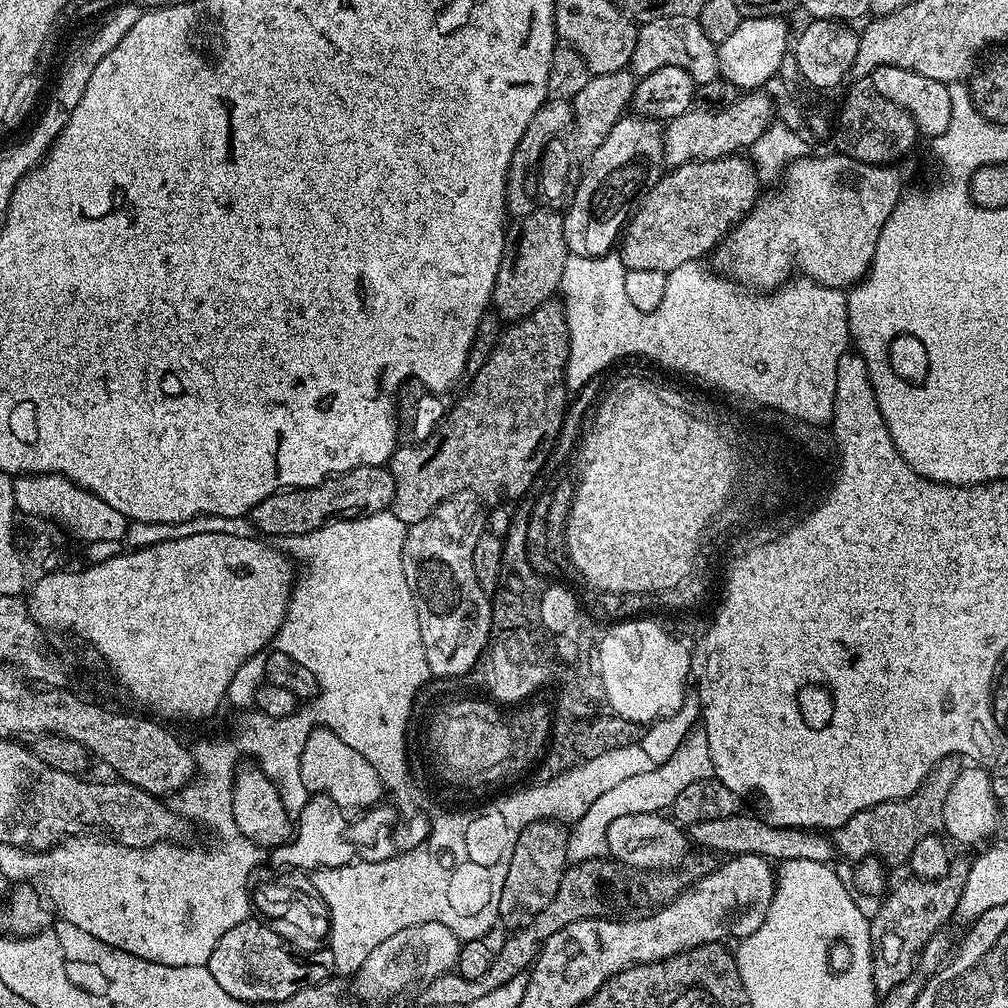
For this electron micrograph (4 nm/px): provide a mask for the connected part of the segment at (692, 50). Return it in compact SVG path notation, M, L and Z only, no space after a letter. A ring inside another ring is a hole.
M699 19L651 20L637 27L631 71L641 77L654 74L654 70L662 70L662 66L682 66L682 70L686 70L686 74L690 74L698 86L720 76L718 46L706 36Z

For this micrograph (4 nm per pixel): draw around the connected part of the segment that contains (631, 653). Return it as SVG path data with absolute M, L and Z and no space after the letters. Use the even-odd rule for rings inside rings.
M650 618L641 624L623 624L616 632L608 632L608 640L604 640L604 684L608 684L608 696L612 696L611 711L641 726L675 714L683 705L689 687L692 654L671 633L656 628Z

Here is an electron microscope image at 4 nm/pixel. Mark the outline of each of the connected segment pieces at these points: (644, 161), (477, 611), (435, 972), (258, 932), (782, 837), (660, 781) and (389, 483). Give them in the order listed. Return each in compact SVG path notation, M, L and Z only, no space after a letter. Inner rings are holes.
M625 114L614 126L614 130L606 134L606 142L592 151L574 185L576 193L568 204L568 212L563 213L566 246L571 255L598 258L609 255L617 247L629 216L636 211L647 192L660 181L664 164L663 138L661 121L652 120L648 116Z
M459 492L446 498L422 522L411 525L404 533L402 570L406 586L414 598L422 646L426 650L429 673L436 676L464 676L481 663L492 634L492 602L474 576L474 545L486 530L486 508L471 492Z
M442 922L406 926L406 930L398 930L398 934L386 938L386 942L371 952L366 962L362 962L355 976L351 977L351 991L361 1002L392 1000L402 995L411 984L419 985L453 971L458 962L461 943L454 930L450 930L450 926L442 926Z
M256 918L244 920L222 934L206 967L218 986L226 990L226 994L249 1005L275 1006L290 998L290 994L298 994L298 990L321 984L323 980L331 980L337 975L332 952L321 950L305 954L296 951L281 936L274 934L274 930L270 930L267 924Z
M741 812L729 818L716 818L709 821L692 823L686 828L689 841L708 850L726 852L725 855L744 855L754 853L756 856L766 857L773 862L806 860L833 863L837 857L835 843L816 830L803 828L779 828L772 825L759 815Z
M701 723L693 725L682 743L678 745L671 758L666 762L655 765L650 771L626 778L613 789L606 790L586 810L580 820L573 823L567 838L567 858L569 863L603 859L608 853L608 830L614 818L627 814L662 812L693 782L711 779L715 775L715 757L712 741L707 728Z
M383 464L358 466L349 472L330 476L318 486L285 488L282 492L270 494L252 508L250 520L256 523L255 531L268 538L305 536L335 520L356 520L389 511L394 502L395 481L391 467Z

